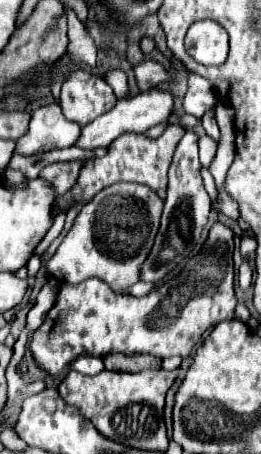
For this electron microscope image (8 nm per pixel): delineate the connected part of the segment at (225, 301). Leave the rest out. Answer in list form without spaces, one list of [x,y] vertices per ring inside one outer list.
[[[216,223],[210,229],[210,235],[202,247],[202,251],[192,257],[180,275],[174,279],[168,279],[160,285],[156,285],[146,297],[130,297],[114,293],[106,281],[102,279],[86,279],[80,285],[68,285],[64,283],[54,307],[46,313],[44,323],[34,331],[30,341],[30,351],[34,355],[34,361],[40,369],[46,373],[60,375],[62,371],[70,369],[70,365],[82,357],[82,355],[110,355],[110,353],[124,353],[124,355],[138,355],[148,353],[160,359],[166,357],[182,357],[186,359],[196,341],[202,337],[202,333],[208,327],[214,327],[216,323],[224,319],[234,319],[236,309],[236,295],[234,295],[234,265],[232,265],[232,251],[234,251],[234,233],[222,223]]]

